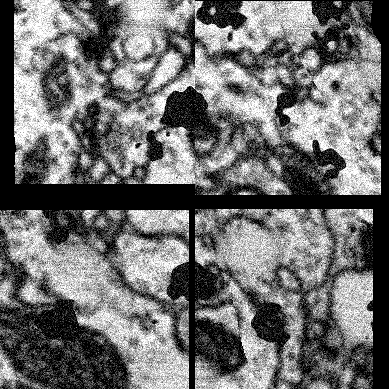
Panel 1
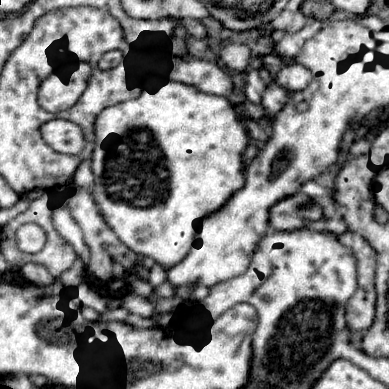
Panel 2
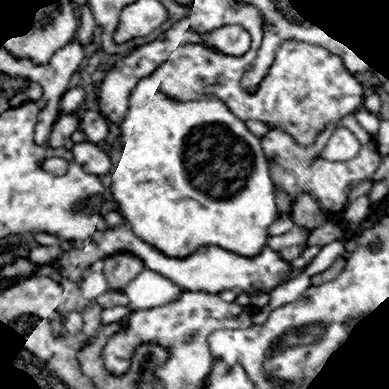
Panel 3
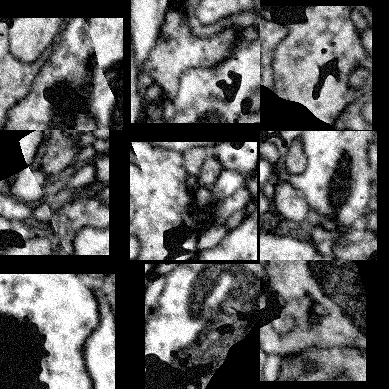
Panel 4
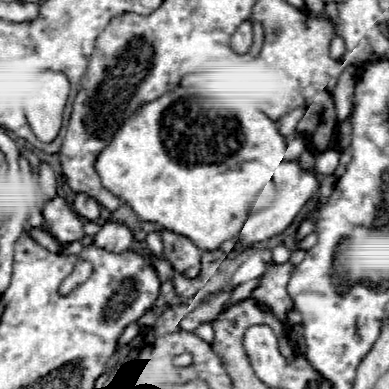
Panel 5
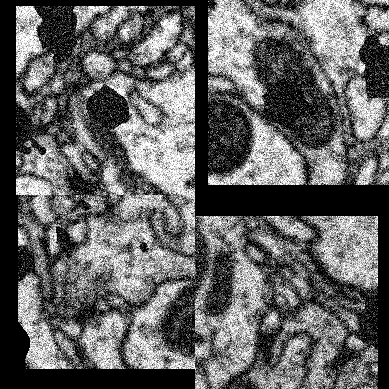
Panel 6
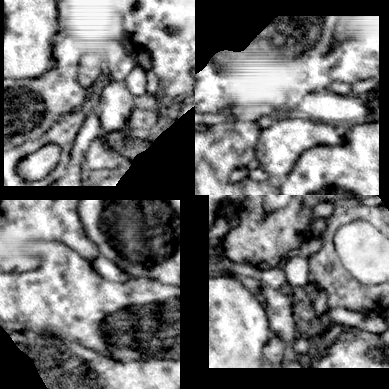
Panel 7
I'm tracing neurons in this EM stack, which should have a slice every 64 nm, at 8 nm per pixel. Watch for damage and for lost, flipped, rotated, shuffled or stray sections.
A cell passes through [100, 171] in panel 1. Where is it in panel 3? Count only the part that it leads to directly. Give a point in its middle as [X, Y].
[318, 263]

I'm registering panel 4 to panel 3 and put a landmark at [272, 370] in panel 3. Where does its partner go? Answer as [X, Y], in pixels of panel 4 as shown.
[231, 274]

